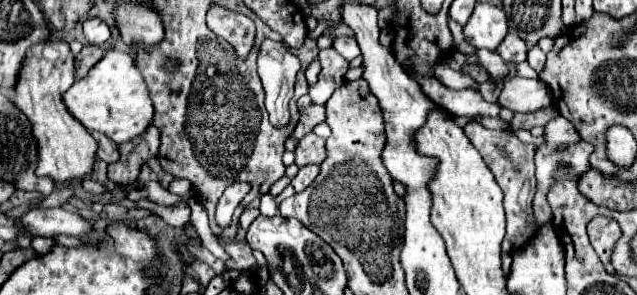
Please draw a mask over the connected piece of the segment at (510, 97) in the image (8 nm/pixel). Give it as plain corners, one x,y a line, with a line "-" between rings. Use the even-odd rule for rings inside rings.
514,77
504,83
504,89
500,93
500,105
506,107
514,113
534,113
542,107
552,105
552,93
548,85
540,79
522,79

